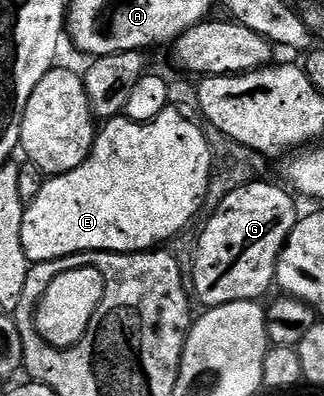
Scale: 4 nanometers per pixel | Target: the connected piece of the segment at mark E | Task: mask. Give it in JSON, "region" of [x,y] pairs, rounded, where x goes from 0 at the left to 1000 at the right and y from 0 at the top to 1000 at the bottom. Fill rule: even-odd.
{"region":[[[519,270],[469,308],[435,313],[407,308],[386,298],[330,303],[312,316],[309,331],[290,346],[290,366],[272,389],[272,399],[235,429],[210,429],[182,444],[157,444],[139,457],[111,490],[105,505],[80,515],[80,538],[68,563],[68,619],[74,641],[90,652],[96,667],[182,657],[201,646],[231,646],[250,636],[460,636],[485,629],[509,606],[525,606],[559,576],[586,566],[586,553],[620,530],[623,515],[639,513],[636,485],[648,477],[648,447],[660,429],[664,386],[648,371],[648,343],[623,336],[620,311],[596,313],[602,306],[574,295],[546,273]]]}

